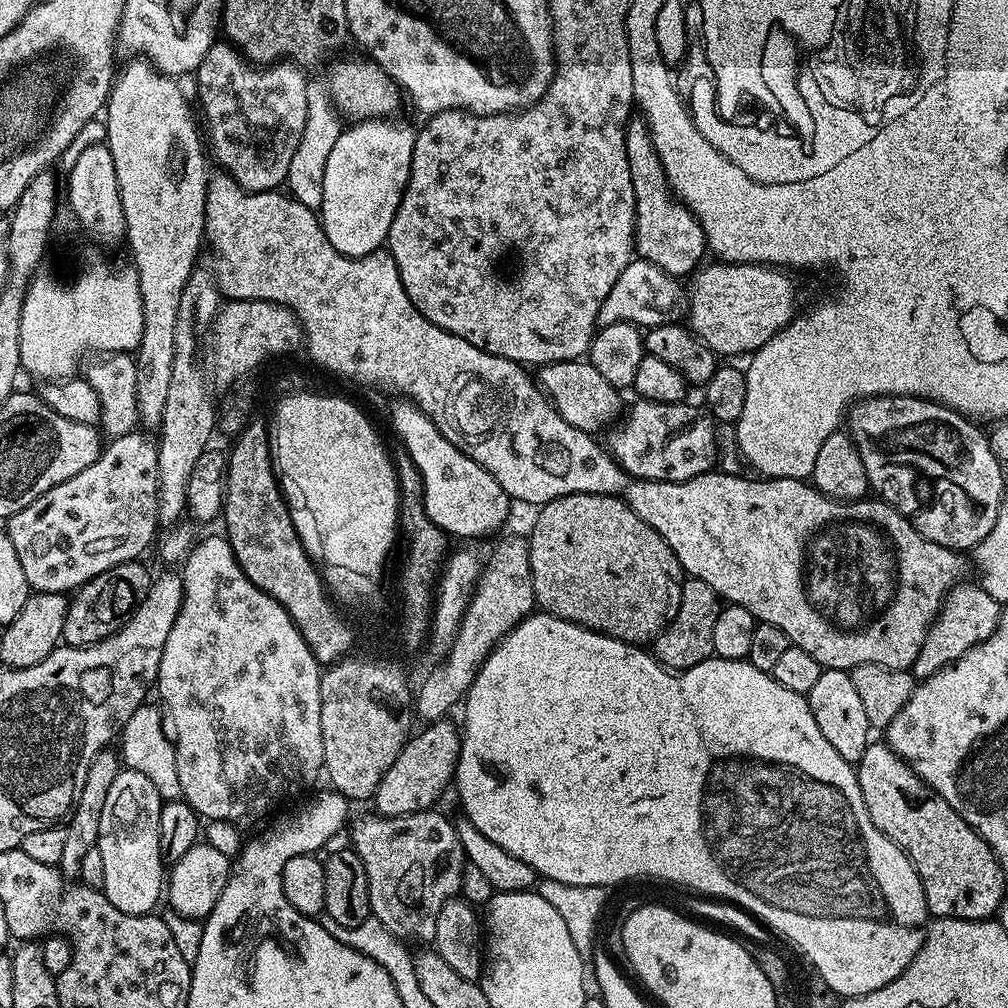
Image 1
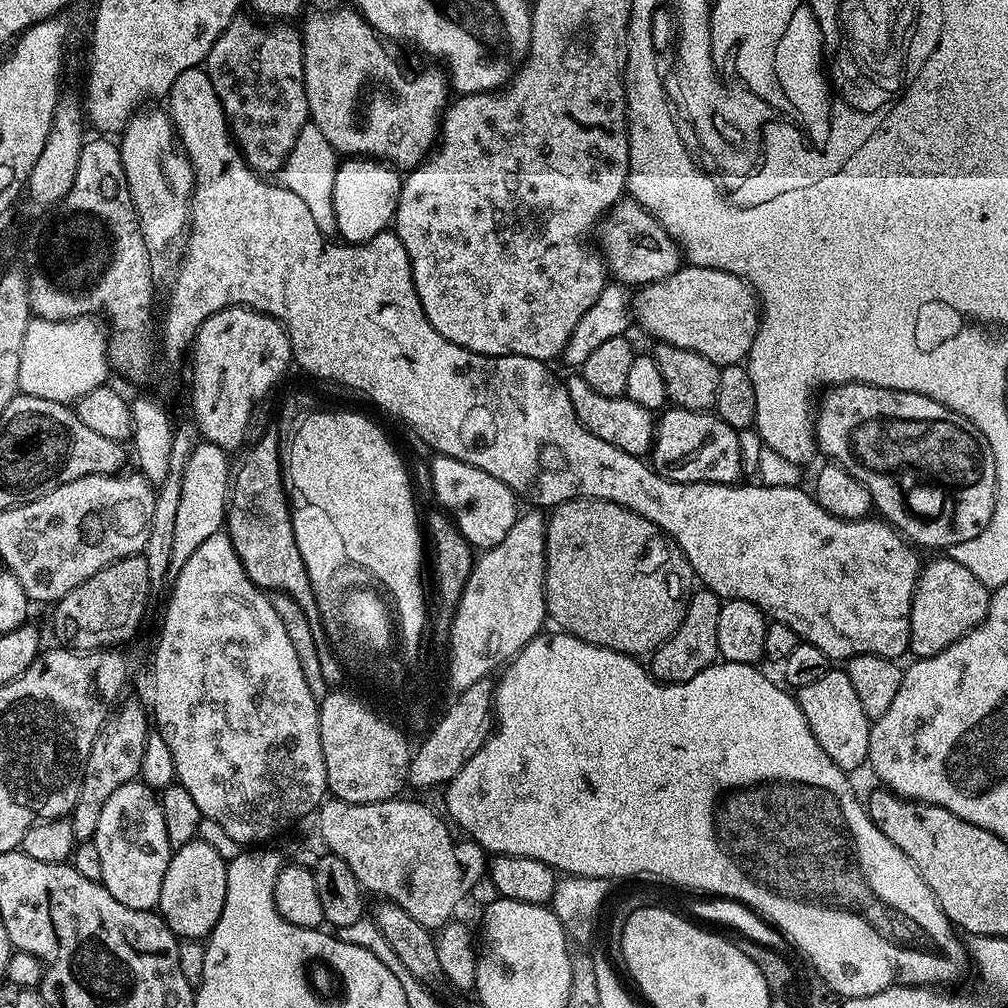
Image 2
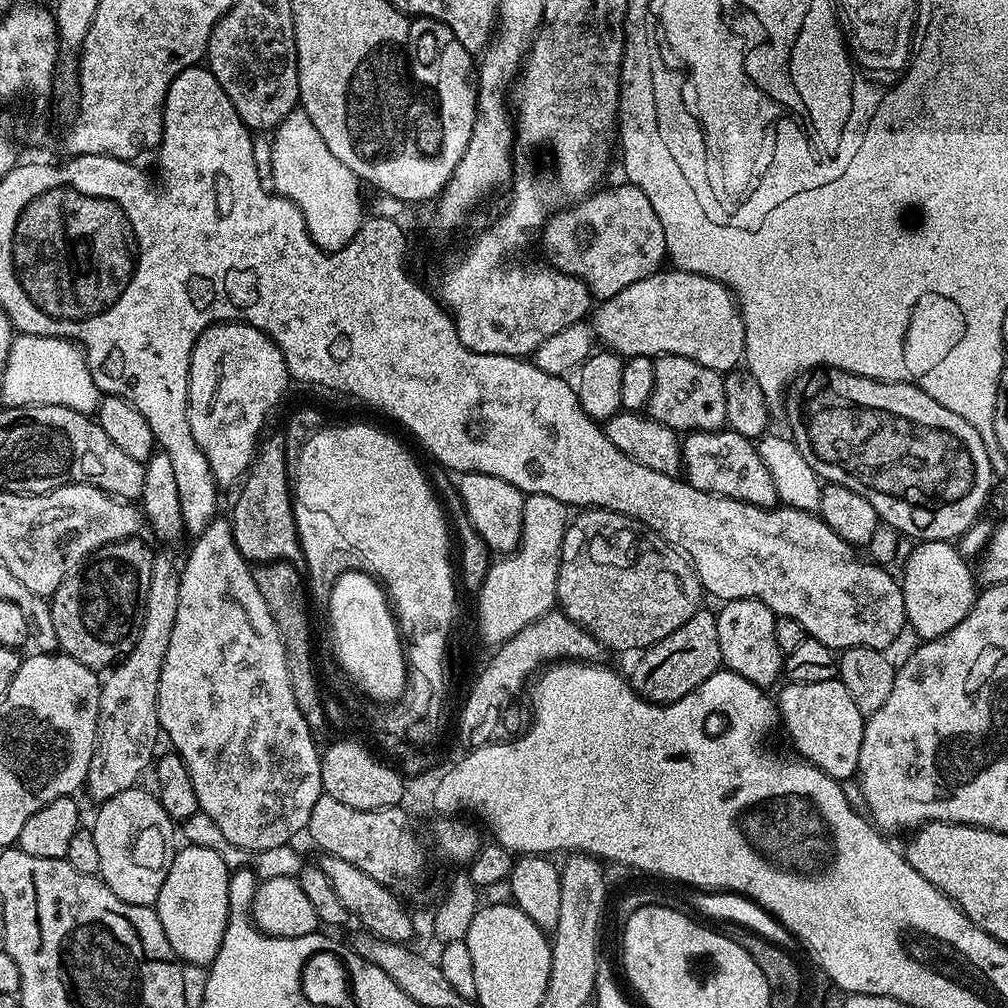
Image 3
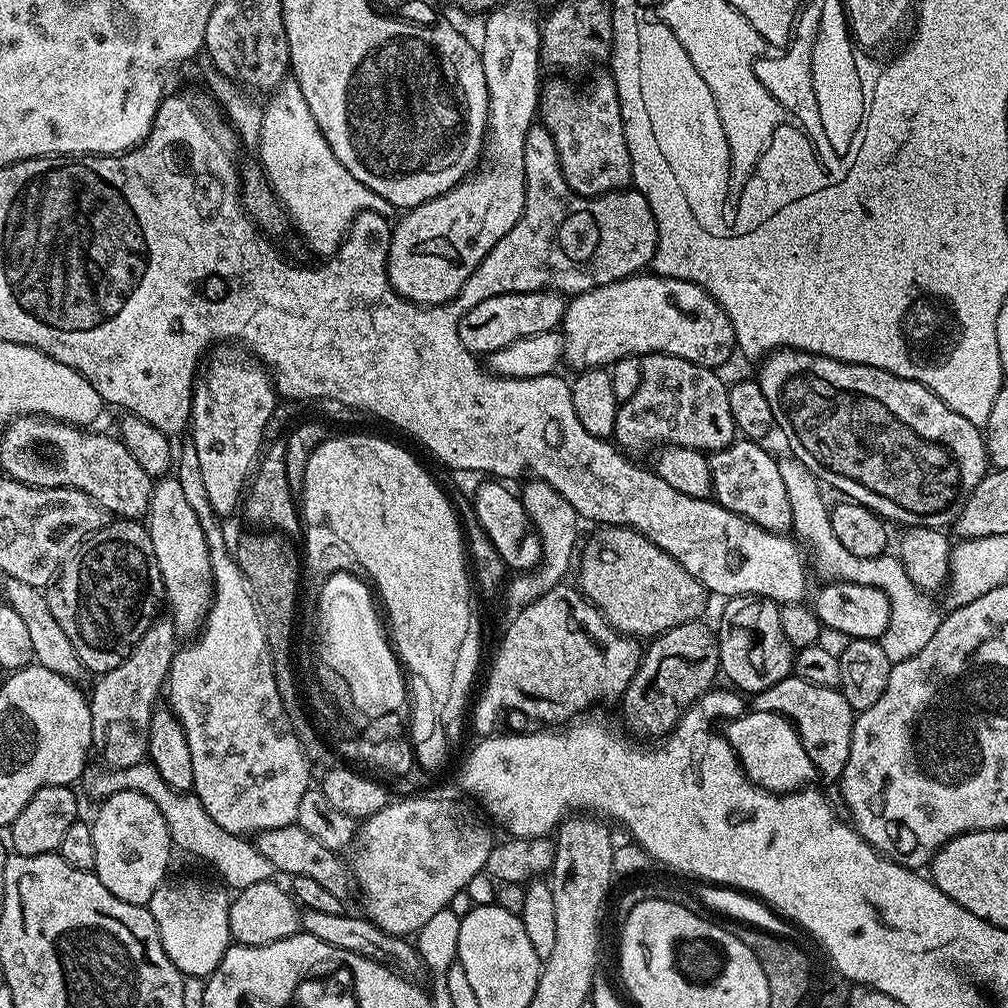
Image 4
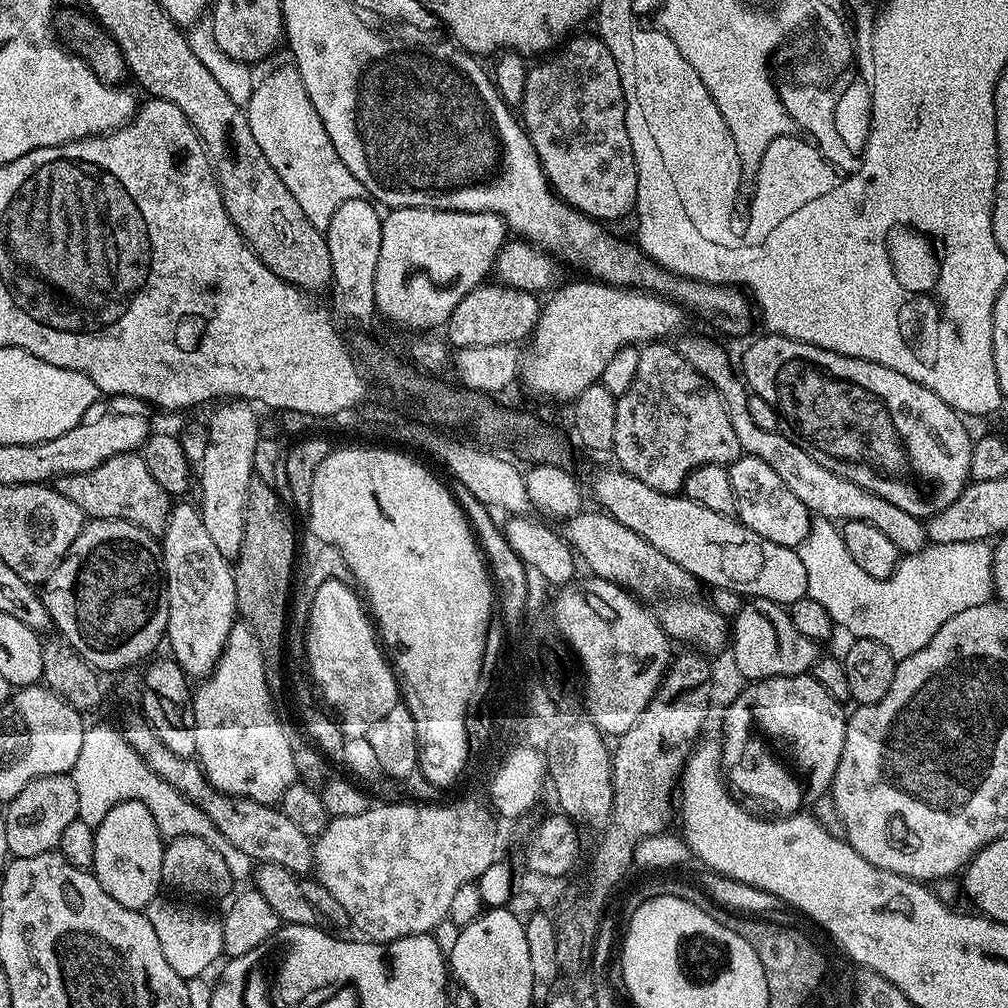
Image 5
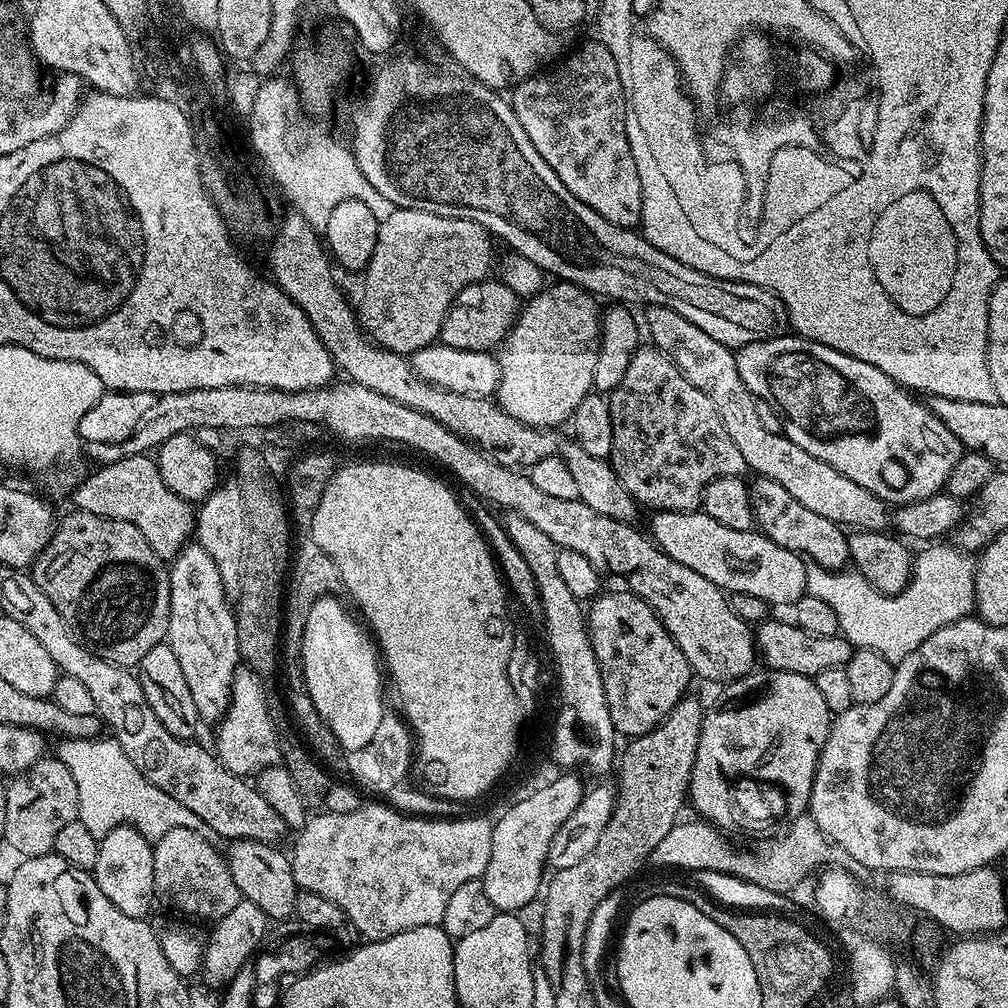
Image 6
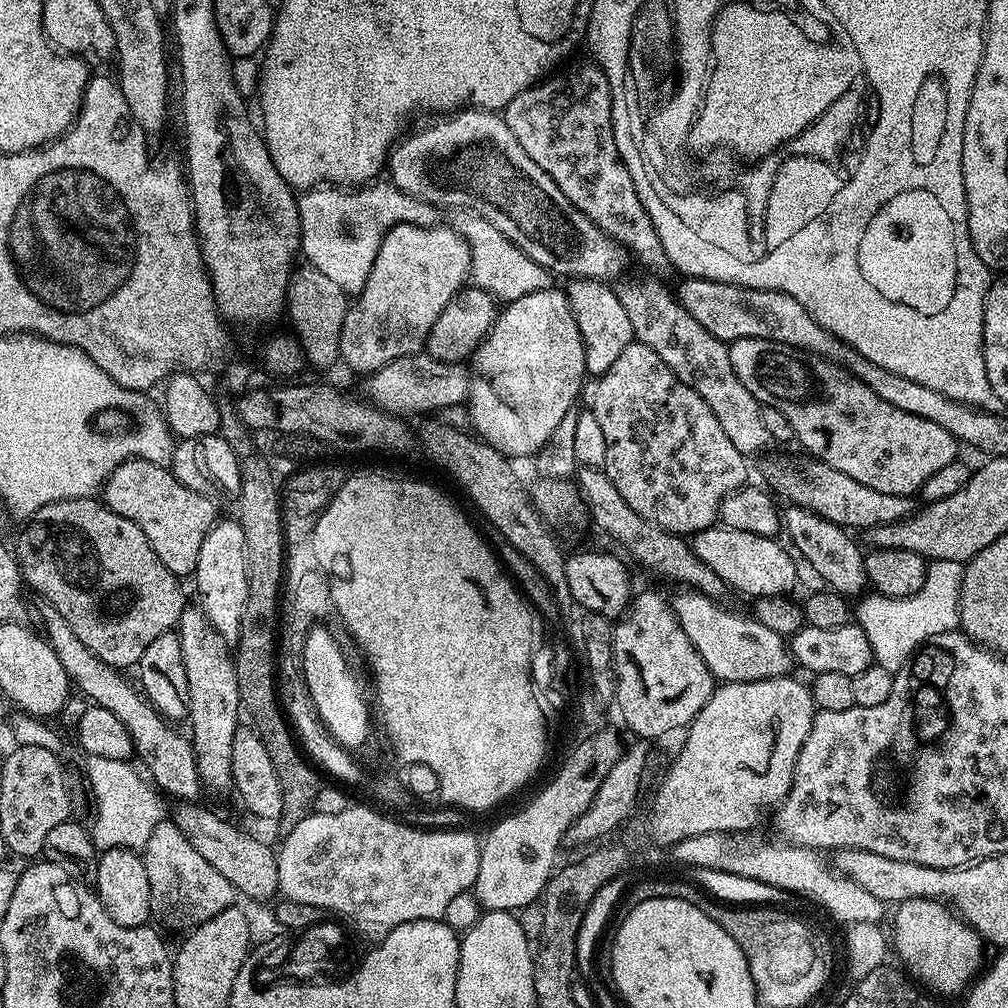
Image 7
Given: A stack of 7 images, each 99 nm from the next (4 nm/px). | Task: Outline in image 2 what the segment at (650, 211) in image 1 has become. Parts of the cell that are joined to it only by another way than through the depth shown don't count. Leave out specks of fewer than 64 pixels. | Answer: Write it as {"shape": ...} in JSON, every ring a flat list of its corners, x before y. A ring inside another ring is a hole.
{"shape":[[620,199,608,211,608,215,598,225,600,245,598,251,604,258,607,271,613,281,625,286,653,284,682,266,682,253,666,230,644,209,637,200]]}

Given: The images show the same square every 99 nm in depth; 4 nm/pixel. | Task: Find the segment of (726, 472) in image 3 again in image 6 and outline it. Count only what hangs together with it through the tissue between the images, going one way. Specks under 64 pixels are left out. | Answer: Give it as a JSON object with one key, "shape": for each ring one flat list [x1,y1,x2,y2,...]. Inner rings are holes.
{"shape":[[756,476,753,481,748,484,750,506,754,510,756,528,763,535,769,536,778,546,799,552,801,556,824,568,840,570,849,563,848,536,841,525,802,506,802,502,798,502,798,498,793,498,786,489,778,486,778,482,765,476]]}

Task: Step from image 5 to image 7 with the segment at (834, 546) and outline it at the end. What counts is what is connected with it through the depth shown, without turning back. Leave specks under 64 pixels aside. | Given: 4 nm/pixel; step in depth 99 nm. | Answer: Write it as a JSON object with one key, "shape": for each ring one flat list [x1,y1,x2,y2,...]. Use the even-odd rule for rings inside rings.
{"shape":[[934,560,929,563,926,578,913,596,890,598,871,594,872,596,865,595,857,608,855,605,855,623,859,624,866,634,875,663,880,664,882,670,890,670,893,674,901,671,917,651,935,636,957,631,960,623,960,587,964,581,964,570,964,564,953,560]]}

